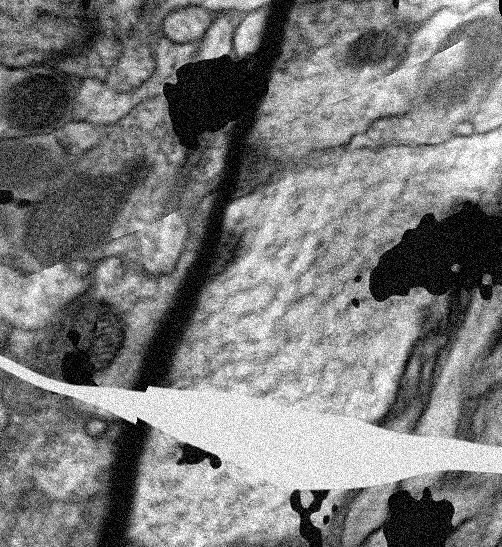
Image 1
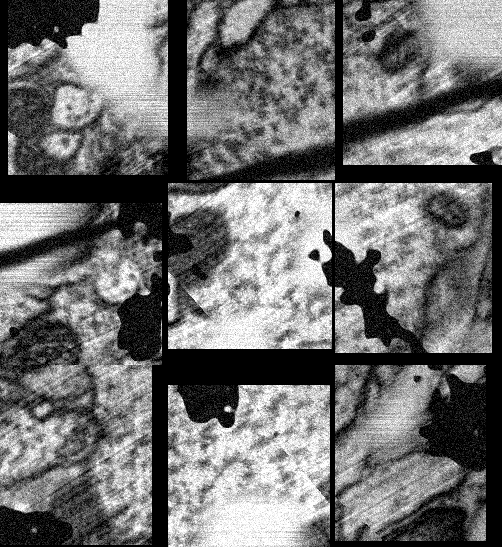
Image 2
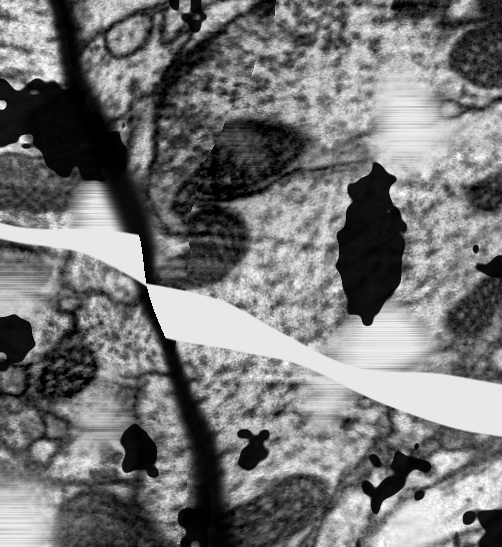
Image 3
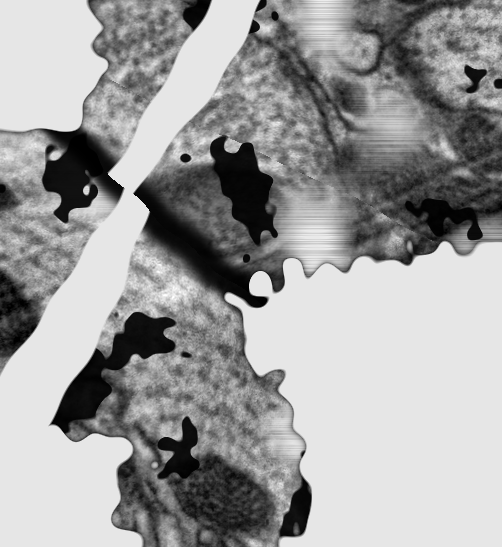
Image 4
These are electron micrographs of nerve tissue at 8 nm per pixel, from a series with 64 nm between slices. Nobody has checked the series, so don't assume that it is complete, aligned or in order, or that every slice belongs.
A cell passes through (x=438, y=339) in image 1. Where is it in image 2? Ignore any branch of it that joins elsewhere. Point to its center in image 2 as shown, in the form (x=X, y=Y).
(x=386, y=372)

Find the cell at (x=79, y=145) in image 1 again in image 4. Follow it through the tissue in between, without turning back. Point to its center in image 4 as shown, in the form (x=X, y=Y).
(x=434, y=140)

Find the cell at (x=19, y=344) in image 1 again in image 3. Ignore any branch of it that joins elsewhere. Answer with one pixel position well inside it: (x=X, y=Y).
(x=12, y=380)

